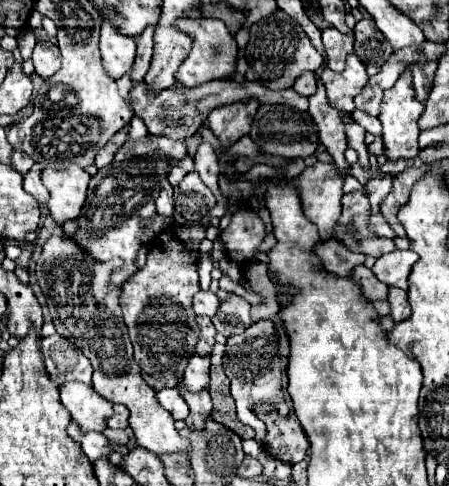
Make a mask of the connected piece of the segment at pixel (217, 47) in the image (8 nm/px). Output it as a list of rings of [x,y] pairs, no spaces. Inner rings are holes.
[[[181,19],[177,23],[181,31],[189,33],[193,37],[193,49],[187,55],[187,59],[177,69],[177,81],[181,81],[185,87],[199,87],[201,83],[213,81],[213,79],[231,79],[237,71],[237,43],[233,35],[227,31],[225,23],[221,19]]]

